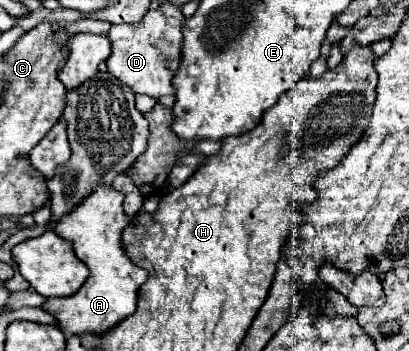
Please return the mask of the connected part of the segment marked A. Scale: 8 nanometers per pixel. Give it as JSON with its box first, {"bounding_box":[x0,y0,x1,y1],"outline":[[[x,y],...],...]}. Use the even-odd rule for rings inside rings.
{"bounding_box":[43,183,147,333],"outline":[[[101,183],[73,211],[49,223],[61,239],[71,241],[75,255],[91,271],[89,279],[77,293],[69,297],[47,299],[43,303],[43,307],[53,313],[59,325],[69,333],[101,333],[135,311],[137,291],[147,279],[147,271],[131,263],[121,237],[123,231],[135,223],[135,217],[127,217],[127,213],[123,211],[123,193],[115,191],[111,185]]]}

